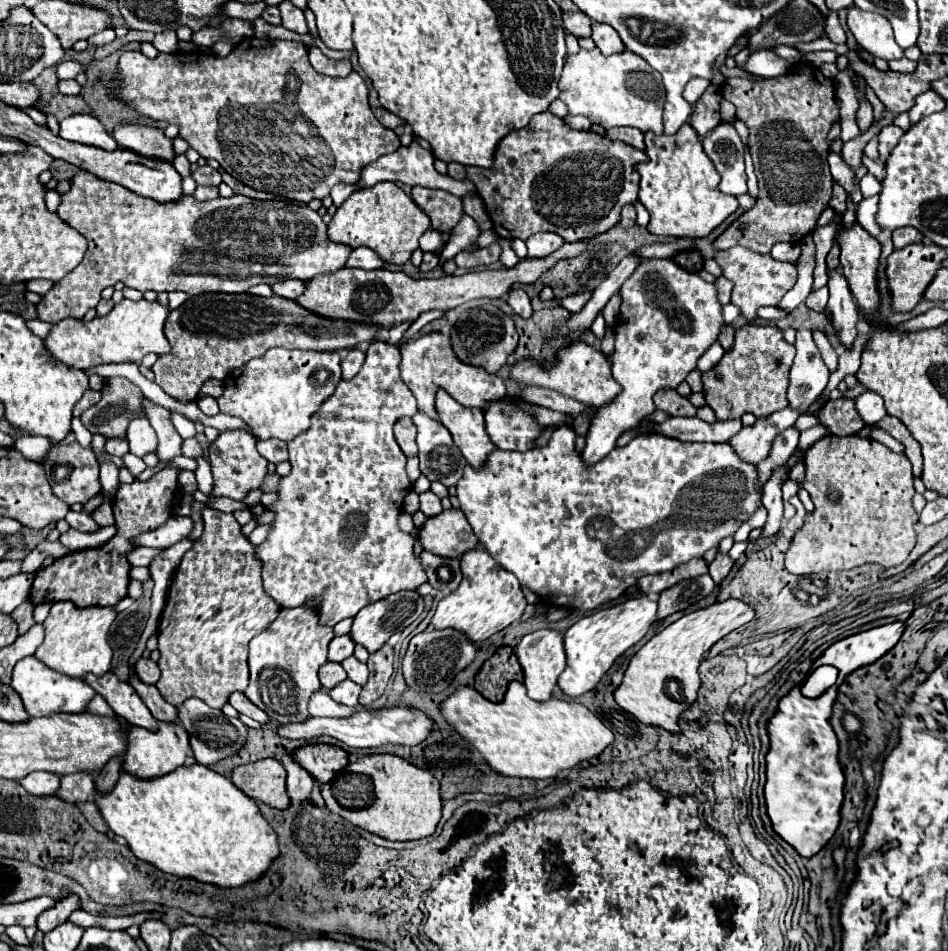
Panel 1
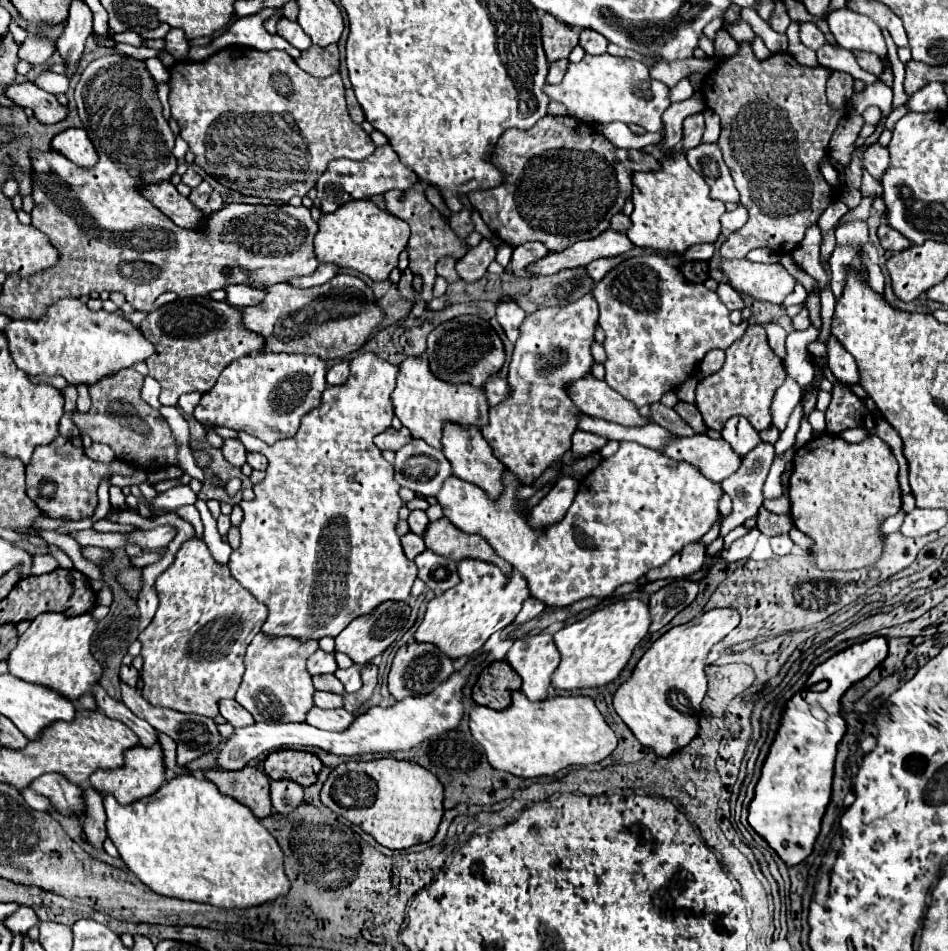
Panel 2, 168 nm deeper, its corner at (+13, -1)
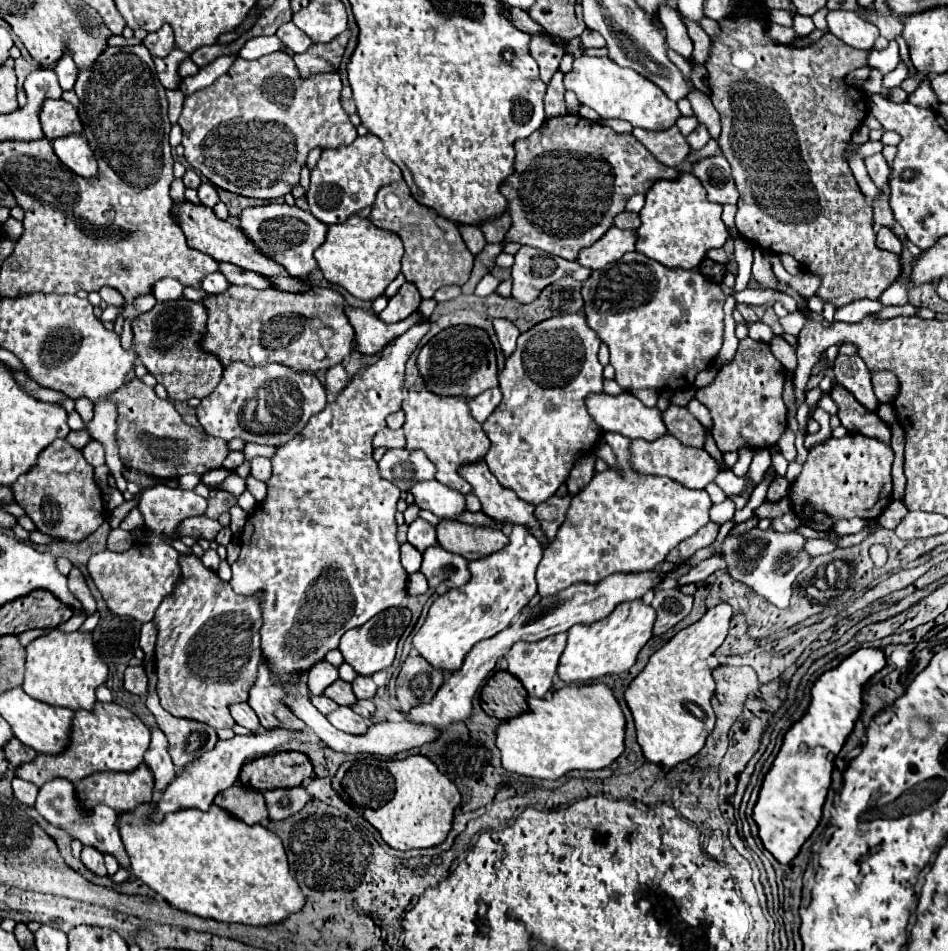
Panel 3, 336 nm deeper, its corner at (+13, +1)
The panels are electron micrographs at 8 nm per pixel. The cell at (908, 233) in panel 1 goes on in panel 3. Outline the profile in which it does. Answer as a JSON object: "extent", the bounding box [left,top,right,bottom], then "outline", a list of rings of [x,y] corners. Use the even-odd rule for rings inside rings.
{"extent":[876,226,902,254],"outline":[[[882,226],[880,232],[876,234],[876,244],[878,244],[878,248],[888,250],[888,252],[894,252],[894,254],[900,254],[900,250],[902,250],[900,240],[898,240],[898,238],[894,236],[894,232],[892,232],[890,228],[886,228],[886,226]]]}

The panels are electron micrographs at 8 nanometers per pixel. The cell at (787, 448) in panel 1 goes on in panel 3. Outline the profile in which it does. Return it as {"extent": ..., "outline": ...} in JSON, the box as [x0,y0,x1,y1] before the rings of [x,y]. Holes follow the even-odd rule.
{"extent":[714,468,748,496],"outline":[[[730,468],[722,470],[714,480],[728,496],[740,496],[748,488],[748,476],[736,476]]]}

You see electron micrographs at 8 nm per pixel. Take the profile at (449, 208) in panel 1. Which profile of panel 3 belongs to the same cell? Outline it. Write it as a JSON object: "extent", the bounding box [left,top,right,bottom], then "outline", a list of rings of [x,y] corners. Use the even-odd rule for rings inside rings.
{"extent":[370,182,474,298],"outline":[[[394,182],[390,186],[380,188],[376,202],[372,204],[372,212],[370,212],[370,220],[378,226],[378,228],[386,228],[390,232],[396,232],[402,242],[404,242],[404,258],[402,258],[402,272],[406,276],[408,282],[416,284],[416,288],[420,290],[420,294],[424,298],[432,298],[434,292],[446,284],[458,284],[462,286],[464,280],[468,280],[470,272],[472,272],[472,262],[474,256],[472,252],[466,248],[458,228],[442,218],[440,214],[424,208],[422,204],[418,204],[412,196],[410,196],[410,188],[406,182]],[[394,192],[400,198],[400,208],[390,210],[384,204],[384,196]]]}

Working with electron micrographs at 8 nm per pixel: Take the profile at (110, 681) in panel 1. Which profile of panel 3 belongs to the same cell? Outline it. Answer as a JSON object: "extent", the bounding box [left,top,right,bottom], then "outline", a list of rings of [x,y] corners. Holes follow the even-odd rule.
{"extent":[144,728,176,800],"outline":[[[150,728],[152,732],[152,740],[150,746],[144,754],[144,764],[148,764],[148,768],[154,774],[154,782],[156,782],[156,794],[154,800],[160,798],[160,792],[176,778],[176,768],[172,764],[172,758],[168,754],[168,738],[160,728]]]}

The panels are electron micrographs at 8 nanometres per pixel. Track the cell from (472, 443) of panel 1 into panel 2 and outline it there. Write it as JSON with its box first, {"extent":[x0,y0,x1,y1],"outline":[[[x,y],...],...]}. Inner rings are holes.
{"extent":[442,426,506,500],"outline":[[[446,426],[442,444],[444,444],[444,456],[450,460],[452,470],[460,480],[482,488],[490,500],[498,500],[502,496],[502,492],[504,492],[502,476],[504,476],[506,466],[498,458],[494,458],[492,450],[490,450],[488,442],[482,438],[480,430],[460,430],[460,426]]]}

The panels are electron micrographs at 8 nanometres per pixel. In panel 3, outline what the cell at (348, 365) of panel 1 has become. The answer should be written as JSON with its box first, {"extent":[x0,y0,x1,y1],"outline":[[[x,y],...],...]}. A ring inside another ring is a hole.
{"extent":[326,364,348,394],"outline":[[[336,364],[334,368],[328,368],[328,374],[326,374],[326,388],[328,392],[332,394],[338,394],[344,390],[344,386],[348,384],[348,372],[342,364]]]}

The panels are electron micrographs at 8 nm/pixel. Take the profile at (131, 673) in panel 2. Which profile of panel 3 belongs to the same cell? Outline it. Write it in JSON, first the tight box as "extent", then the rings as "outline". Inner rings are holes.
{"extent":[124,666,148,696],"outline":[[[128,666],[124,672],[124,688],[132,694],[144,696],[146,686],[148,686],[148,678],[146,678],[144,668],[142,666]]]}

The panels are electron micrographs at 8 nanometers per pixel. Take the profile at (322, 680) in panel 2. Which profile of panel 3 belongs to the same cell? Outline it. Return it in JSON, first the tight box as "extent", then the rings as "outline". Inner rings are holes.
{"extent":[324,680,356,706],"outline":[[[336,680],[336,682],[332,682],[326,690],[324,690],[324,694],[328,696],[328,698],[332,698],[334,702],[338,702],[340,706],[350,706],[350,704],[354,704],[356,702],[356,696],[354,696],[354,692],[352,692],[352,686],[350,686],[350,682],[344,682],[344,680]]]}

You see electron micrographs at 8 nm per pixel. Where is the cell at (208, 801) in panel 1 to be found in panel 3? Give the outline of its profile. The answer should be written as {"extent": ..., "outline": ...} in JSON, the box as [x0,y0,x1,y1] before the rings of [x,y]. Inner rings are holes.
{"extent":[112,802,304,926],"outline":[[[144,802],[132,812],[120,814],[120,836],[124,840],[130,864],[128,868],[122,866],[112,876],[114,882],[124,882],[128,876],[136,876],[178,910],[202,918],[242,922],[252,926],[282,922],[290,912],[296,912],[304,906],[304,894],[298,882],[290,876],[284,846],[268,828],[260,824],[248,826],[216,804],[212,804],[208,812],[200,812],[198,808],[180,808],[180,812],[170,812],[164,816],[160,824],[152,824],[152,812],[156,812],[156,804]]]}

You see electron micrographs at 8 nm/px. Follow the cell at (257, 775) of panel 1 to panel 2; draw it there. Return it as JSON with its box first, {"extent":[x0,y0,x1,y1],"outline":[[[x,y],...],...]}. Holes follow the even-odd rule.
{"extent":[208,766,272,818],"outline":[[[248,766],[238,772],[212,770],[212,774],[208,774],[208,780],[214,782],[222,794],[248,806],[256,818],[270,816],[272,812],[270,790],[268,790],[270,780],[262,770]]]}

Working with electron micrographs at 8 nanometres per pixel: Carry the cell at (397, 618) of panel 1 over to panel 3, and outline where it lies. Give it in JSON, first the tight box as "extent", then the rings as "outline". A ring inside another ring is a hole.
{"extent":[340,606,410,676],"outline":[[[396,606],[396,608],[386,608],[384,612],[376,614],[372,620],[368,620],[368,624],[362,624],[360,628],[348,630],[342,640],[340,640],[340,652],[344,656],[344,660],[358,672],[364,676],[370,676],[378,670],[386,670],[392,662],[394,662],[394,654],[396,654],[396,644],[400,640],[400,636],[404,634],[406,626],[410,624],[410,610]]]}

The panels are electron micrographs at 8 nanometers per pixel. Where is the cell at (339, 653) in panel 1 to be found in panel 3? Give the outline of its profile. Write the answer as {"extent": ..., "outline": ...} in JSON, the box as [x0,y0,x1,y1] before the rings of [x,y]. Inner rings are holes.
{"extent":[308,660,338,696],"outline":[[[318,660],[310,670],[308,670],[308,688],[312,696],[318,696],[324,692],[326,686],[330,686],[334,680],[338,680],[338,668],[332,666],[326,660]]]}

